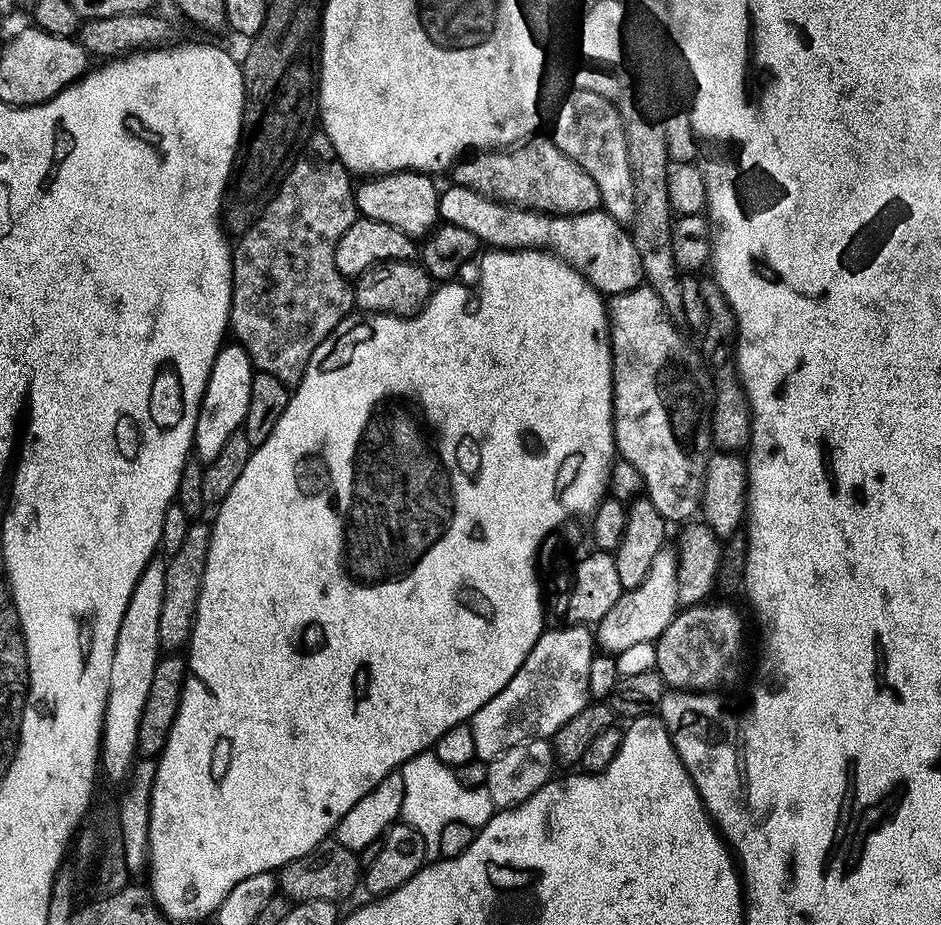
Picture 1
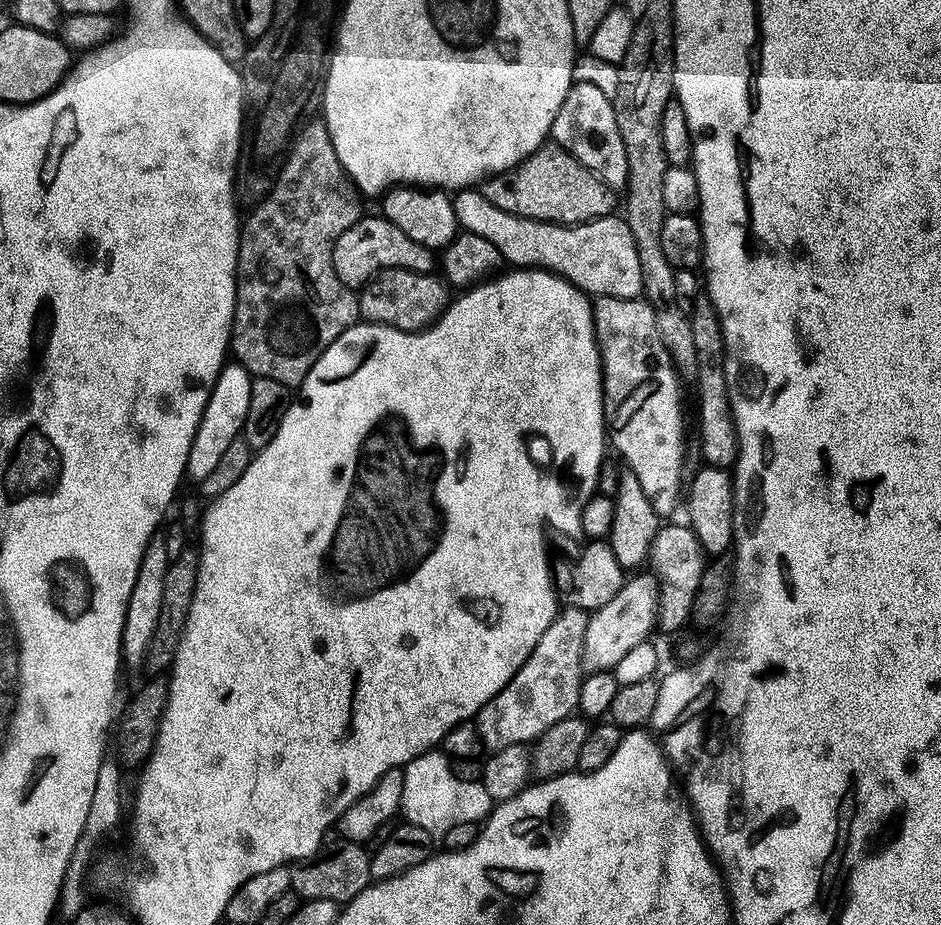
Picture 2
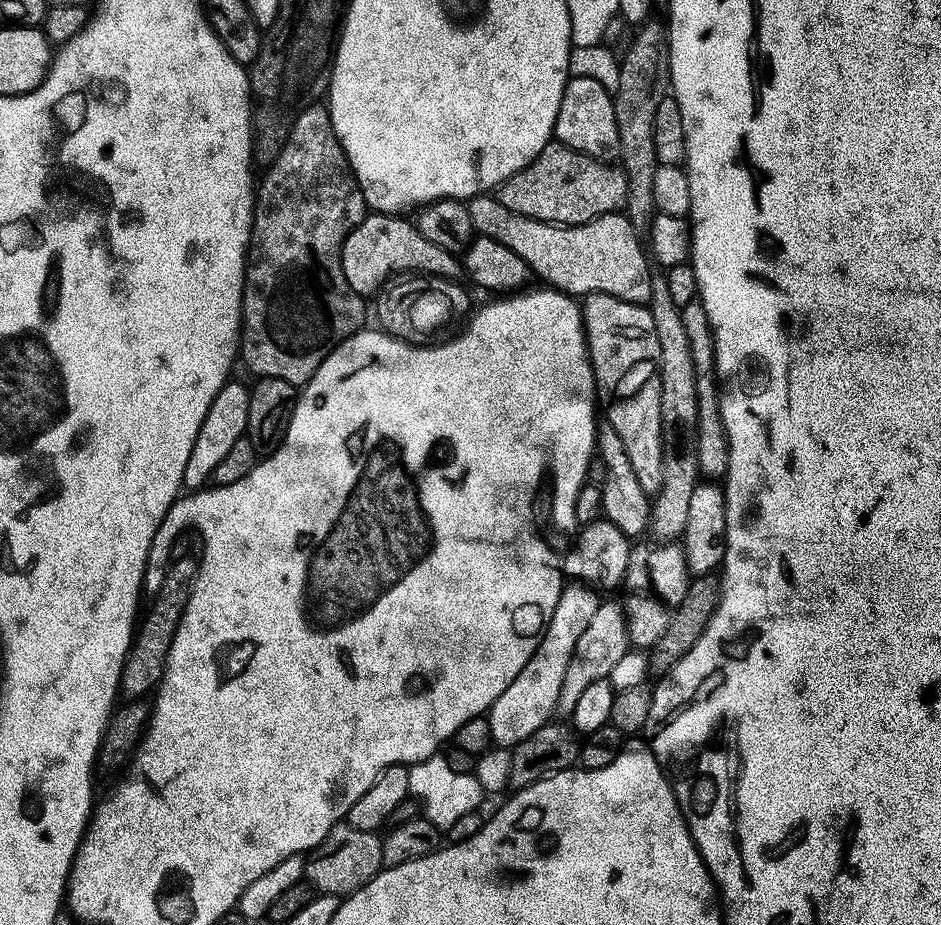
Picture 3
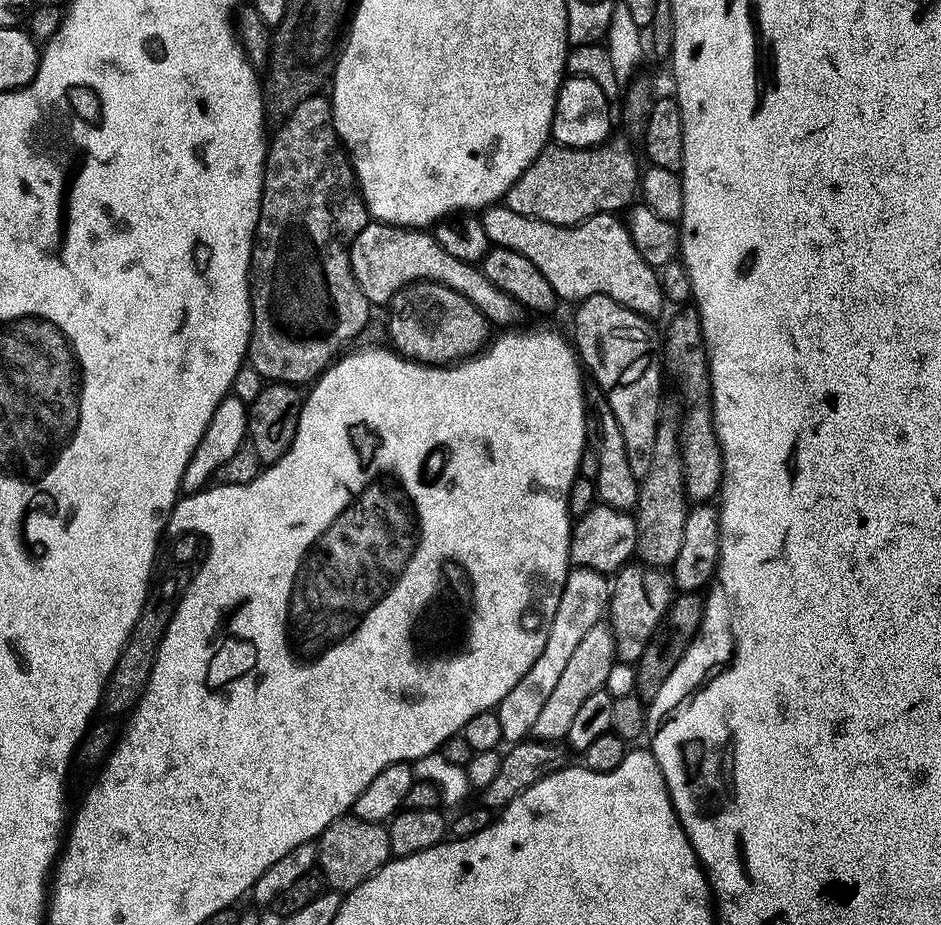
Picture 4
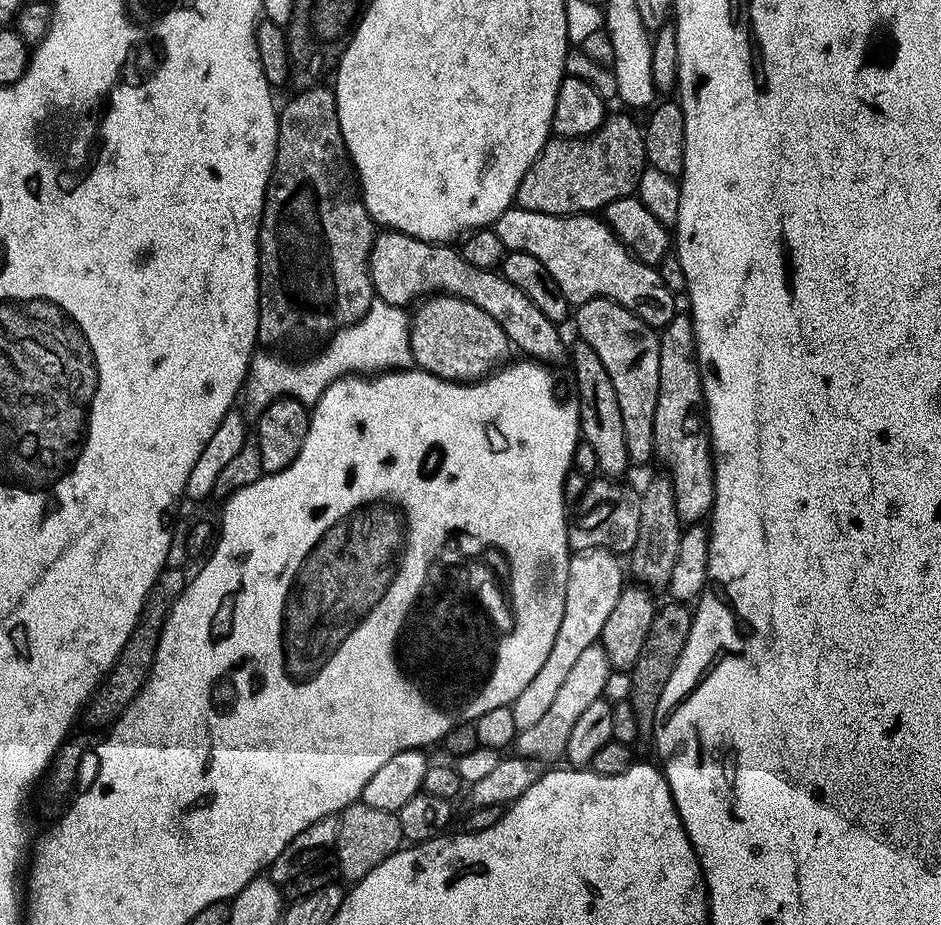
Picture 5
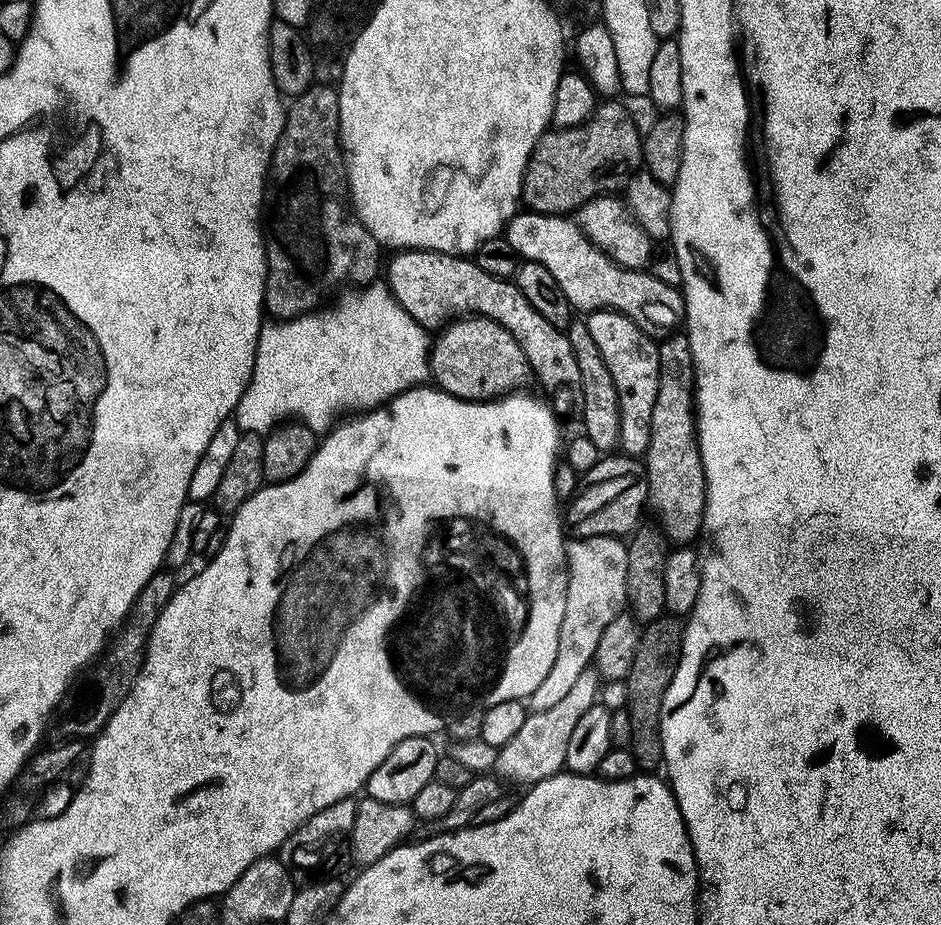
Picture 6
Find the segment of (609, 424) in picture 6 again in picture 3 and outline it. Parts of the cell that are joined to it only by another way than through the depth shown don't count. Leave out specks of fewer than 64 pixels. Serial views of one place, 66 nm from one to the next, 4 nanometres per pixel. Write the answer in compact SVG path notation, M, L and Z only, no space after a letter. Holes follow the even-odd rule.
M606 422L597 423L595 455L604 463L604 480L600 484L602 494L602 506L600 511L603 519L610 521L622 535L635 538L643 532L647 533L652 519L652 505L650 503L650 492L644 489L640 481L637 465L630 462L630 454L626 454L626 446L622 446L622 438L614 431L614 426Z

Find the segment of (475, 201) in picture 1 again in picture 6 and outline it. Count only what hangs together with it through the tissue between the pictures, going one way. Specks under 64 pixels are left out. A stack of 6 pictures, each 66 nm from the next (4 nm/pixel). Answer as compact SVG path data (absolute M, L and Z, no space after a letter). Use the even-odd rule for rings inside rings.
M519 211L508 221L506 238L510 246L514 246L517 256L525 261L540 263L554 276L562 294L577 313L597 312L600 309L598 302L602 302L602 308L604 302L614 302L614 306L620 304L636 308L634 312L640 312L644 306L644 314L660 324L666 324L674 318L678 308L684 308L684 304L678 304L679 296L672 294L672 286L660 281L651 271L624 268L612 263L598 245L590 242L571 215Z

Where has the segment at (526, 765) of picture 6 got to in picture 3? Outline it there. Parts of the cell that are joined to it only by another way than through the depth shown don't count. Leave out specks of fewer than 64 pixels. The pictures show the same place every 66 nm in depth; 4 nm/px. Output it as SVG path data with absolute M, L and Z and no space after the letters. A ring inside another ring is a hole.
M605 599L598 610L594 610L594 618L590 618L586 631L578 637L578 646L574 646L570 666L566 666L566 678L562 680L562 690L558 694L555 715L560 718L571 717L574 706L585 689L592 682L609 679L614 666L629 651L626 613L617 601L615 604L614 601Z

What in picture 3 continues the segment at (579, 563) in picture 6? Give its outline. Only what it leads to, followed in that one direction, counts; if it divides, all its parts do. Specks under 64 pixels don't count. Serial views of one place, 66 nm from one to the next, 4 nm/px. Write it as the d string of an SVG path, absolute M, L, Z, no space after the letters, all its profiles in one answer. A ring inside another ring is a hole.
M565 583L558 606L554 606L554 614L548 620L548 627L544 629L530 662L522 666L518 678L514 678L514 682L510 682L510 686L506 686L506 690L502 690L502 694L498 694L498 698L494 698L488 707L486 719L495 747L511 750L518 742L530 738L534 730L553 719L574 646L578 646L578 637L586 631L590 618L594 618L594 610L598 610L602 602L601 597L596 596L599 595L586 584Z

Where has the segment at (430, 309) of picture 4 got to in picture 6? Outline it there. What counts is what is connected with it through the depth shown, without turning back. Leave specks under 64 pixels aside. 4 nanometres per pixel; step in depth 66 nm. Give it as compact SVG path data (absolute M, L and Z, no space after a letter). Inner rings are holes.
M466 316L451 321L435 337L430 348L431 379L441 392L449 392L459 400L495 400L523 389L532 376L522 346L514 342L514 334L485 316Z

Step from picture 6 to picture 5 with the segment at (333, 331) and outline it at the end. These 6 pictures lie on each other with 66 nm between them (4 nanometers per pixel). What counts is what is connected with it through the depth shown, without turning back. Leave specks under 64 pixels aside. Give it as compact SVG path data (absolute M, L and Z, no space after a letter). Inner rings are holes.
M379 298L373 299L370 310L366 310L361 320L333 332L327 337L325 344L328 345L317 356L312 356L301 364L283 360L280 356L271 356L268 353L271 351L268 350L257 351L248 366L242 400L245 400L256 414L263 412L266 406L284 396L301 400L303 404L311 406L335 380L340 380L343 376L407 369L412 364L409 327L409 313L401 305L388 304Z

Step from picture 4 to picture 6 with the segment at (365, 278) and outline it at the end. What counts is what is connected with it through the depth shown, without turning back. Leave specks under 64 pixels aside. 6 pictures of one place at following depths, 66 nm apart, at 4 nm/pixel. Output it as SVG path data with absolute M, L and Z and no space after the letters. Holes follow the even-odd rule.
M410 248L397 251L393 256L396 257L386 264L386 272L388 268L386 283L392 292L392 297L406 310L406 314L410 314L410 318L414 318L425 330L443 329L453 318L466 316L485 316L498 322L498 326L510 330L510 334L514 334L514 342L522 346L522 354L526 354L528 365L532 367L532 376L540 379L540 384L546 391L552 392L551 407L560 414L577 407L580 398L580 390L577 387L580 383L580 375L578 362L574 358L574 346L570 346L567 331L556 328L547 321L531 305L516 283L498 278L494 274L486 274L486 270L482 270L482 266L478 266L475 259L467 255L451 256L445 252Z

